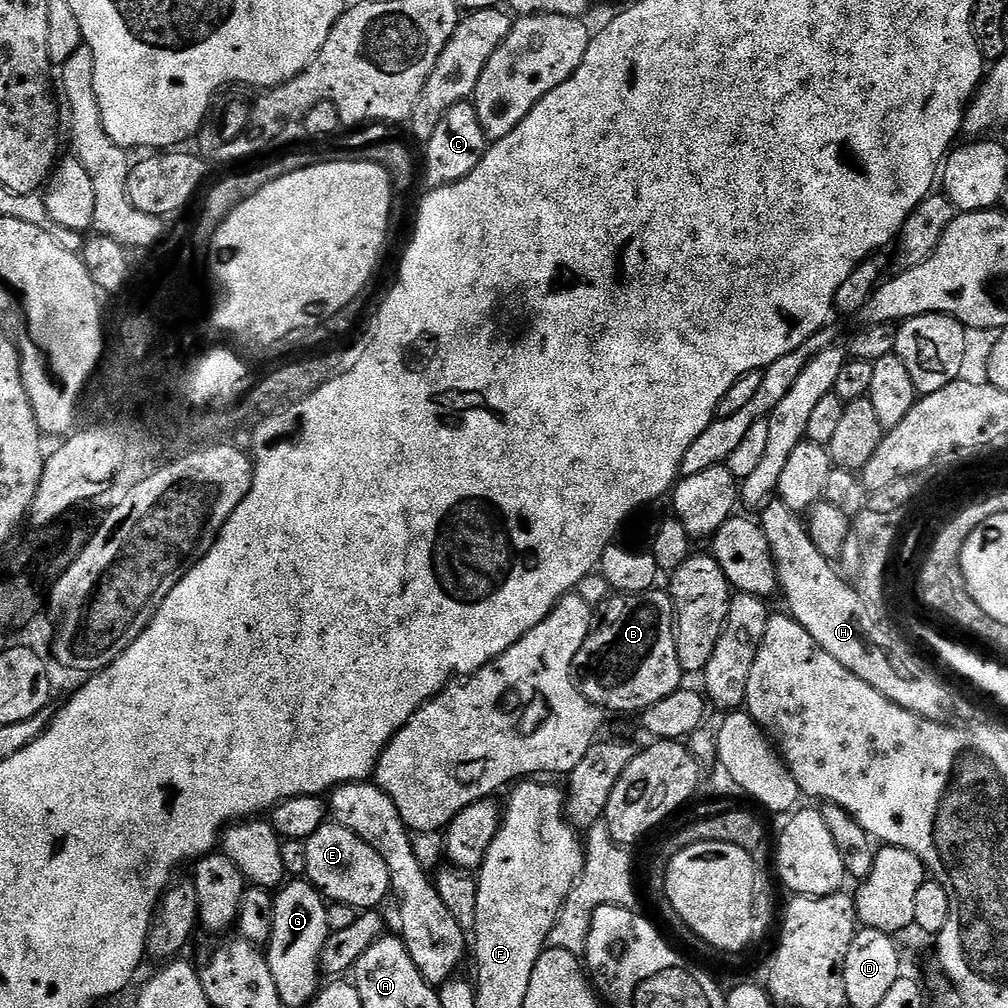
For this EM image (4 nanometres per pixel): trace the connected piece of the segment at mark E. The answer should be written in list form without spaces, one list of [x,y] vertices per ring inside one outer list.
[[[335,822],[321,823],[316,833],[303,841],[306,850],[306,876],[325,901],[345,904],[357,910],[376,910],[392,890],[392,871],[382,862],[374,846],[366,846],[358,834]]]

